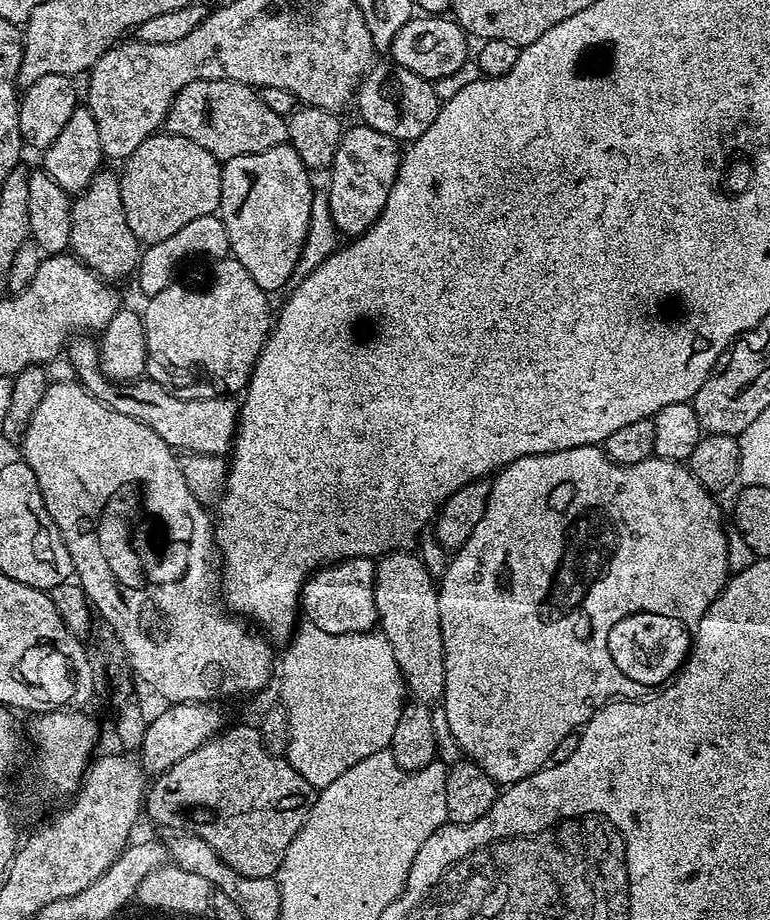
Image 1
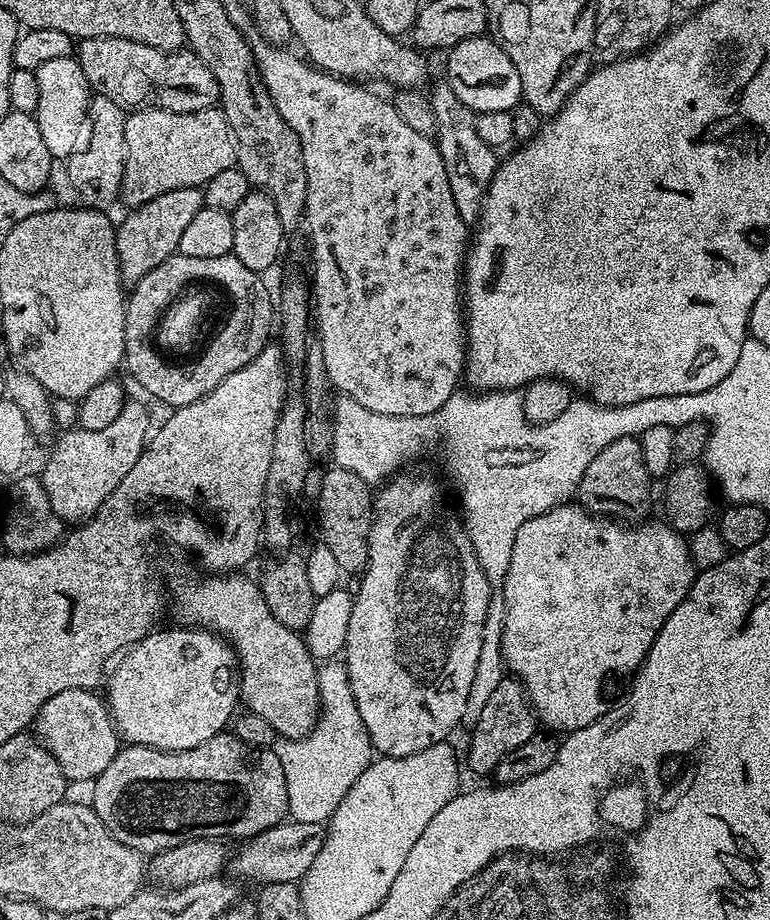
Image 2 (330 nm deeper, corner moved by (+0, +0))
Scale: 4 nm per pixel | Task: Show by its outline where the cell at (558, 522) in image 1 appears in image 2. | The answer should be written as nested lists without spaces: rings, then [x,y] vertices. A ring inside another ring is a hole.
[[[569,502],[552,508],[538,518],[532,518],[518,530],[518,538],[514,540],[514,554],[510,556],[510,570],[505,571],[506,622],[501,640],[501,654],[507,671],[523,684],[539,723],[557,733],[567,734],[578,731],[582,726],[590,726],[590,722],[594,722],[613,708],[621,699],[621,696],[614,692],[614,688],[622,689],[622,686],[631,688],[632,681],[636,679],[637,672],[644,664],[658,630],[662,630],[666,618],[670,618],[670,614],[674,614],[678,602],[682,602],[682,598],[686,598],[686,594],[690,590],[694,579],[694,565],[692,555],[688,552],[689,541],[667,523],[648,523],[629,526],[627,523],[617,522],[612,518],[595,515],[579,503]]]

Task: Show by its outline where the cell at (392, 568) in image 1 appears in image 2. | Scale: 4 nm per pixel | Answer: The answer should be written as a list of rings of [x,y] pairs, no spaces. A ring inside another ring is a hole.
[[[335,466],[329,469],[329,472],[320,480],[320,497],[316,500],[316,516],[320,519],[320,536],[324,539],[333,562],[342,571],[360,574],[368,564],[368,531],[371,530],[374,519],[374,492],[366,481],[358,478],[358,474]]]

